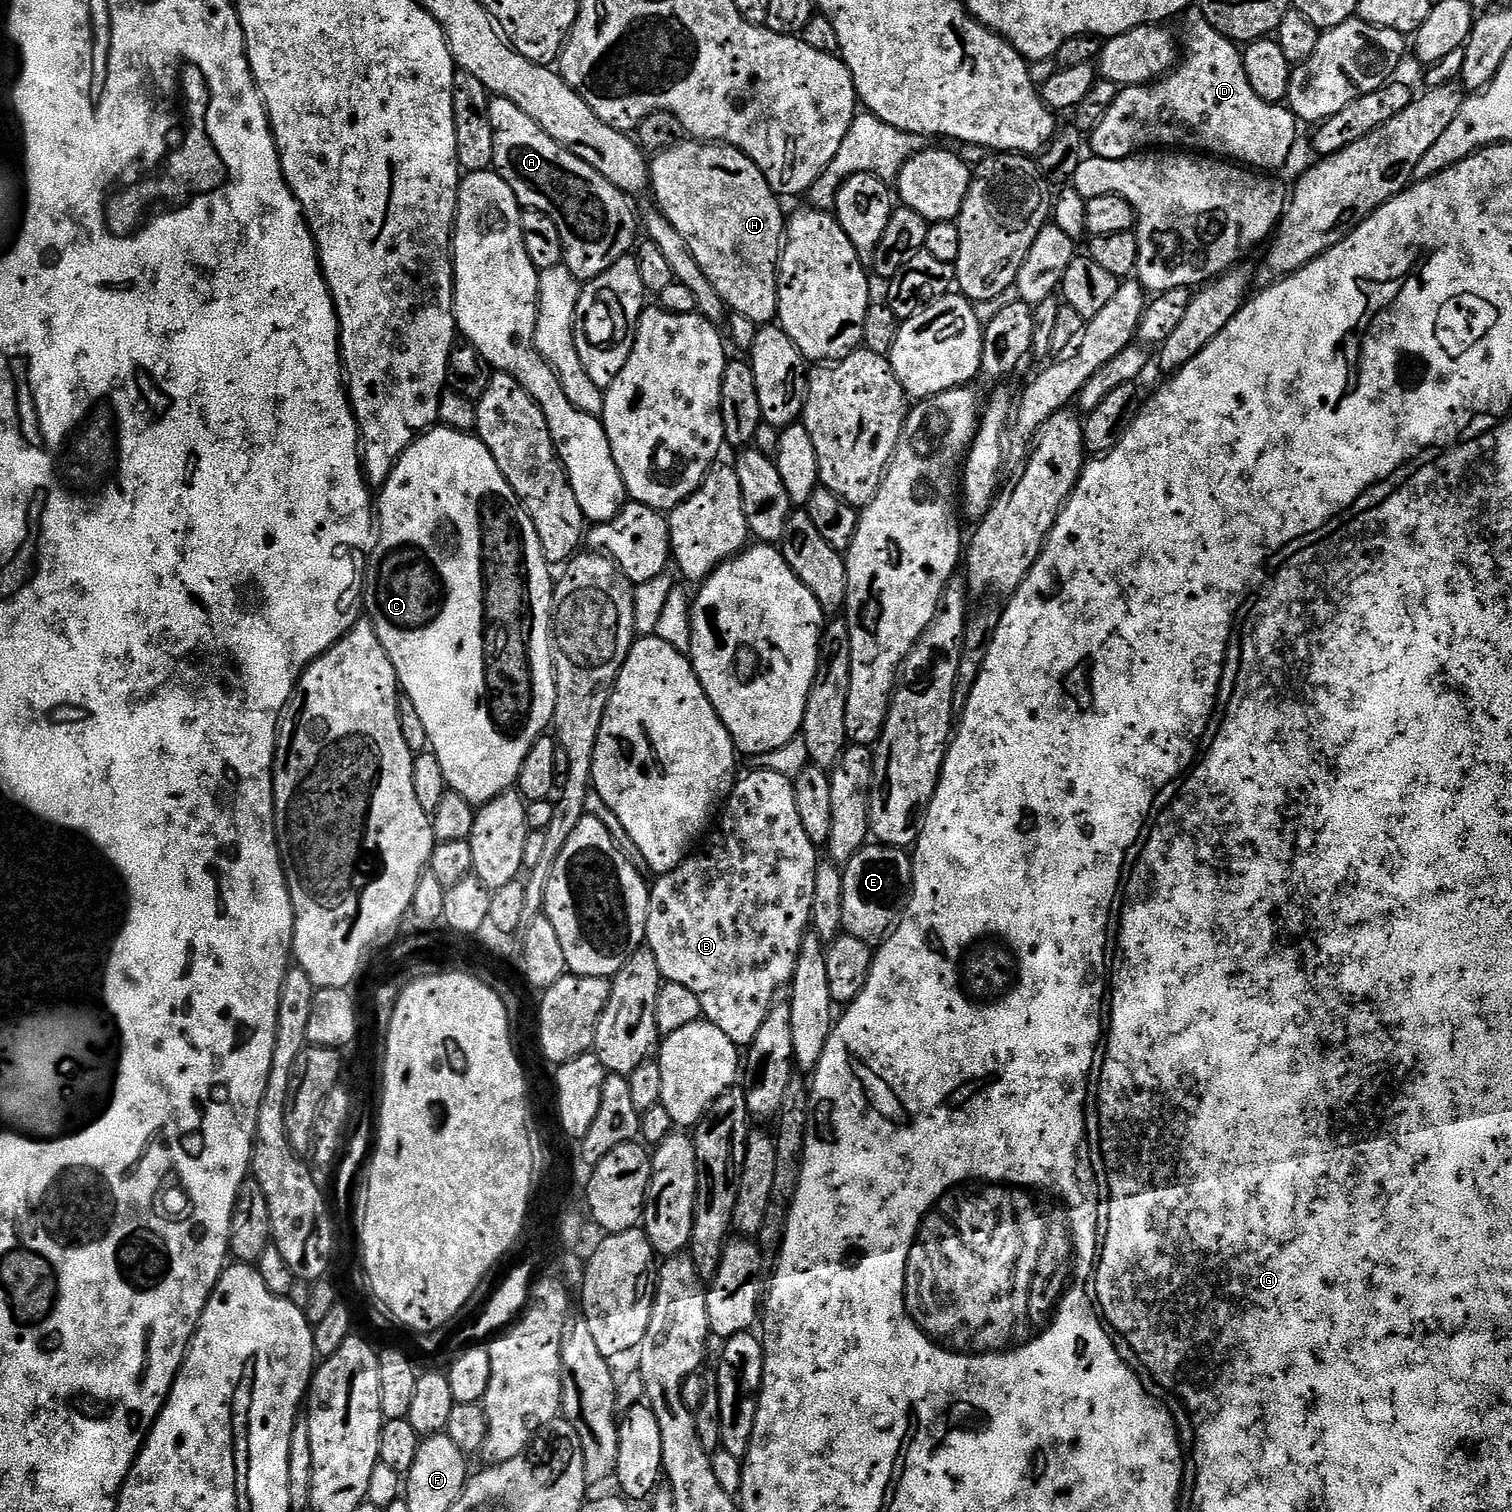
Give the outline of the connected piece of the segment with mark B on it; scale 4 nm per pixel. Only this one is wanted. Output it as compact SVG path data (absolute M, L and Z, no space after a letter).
M763 770L749 771L749 776L741 775L733 783L726 799L723 801L724 813L720 816L720 825L711 833L712 841L695 854L689 855L687 860L680 863L673 872L665 872L655 877L648 893L648 921L646 922L646 947L654 954L654 962L658 962L661 977L669 984L684 986L691 994L698 996L701 1002L703 1019L709 1024L718 1026L726 1038L730 1038L738 1046L751 1044L758 1034L762 1022L772 1005L774 994L778 986L789 983L795 974L796 959L799 958L801 940L804 939L810 928L812 919L812 900L815 898L815 876L817 845L806 838L806 830L802 830L802 820L798 818L798 808L792 789L793 781L782 774L765 772Z

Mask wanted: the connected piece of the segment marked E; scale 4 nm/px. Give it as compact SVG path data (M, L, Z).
M872 842L843 865L843 931L873 946L879 945L904 915L912 887L912 858L903 847L885 847Z

